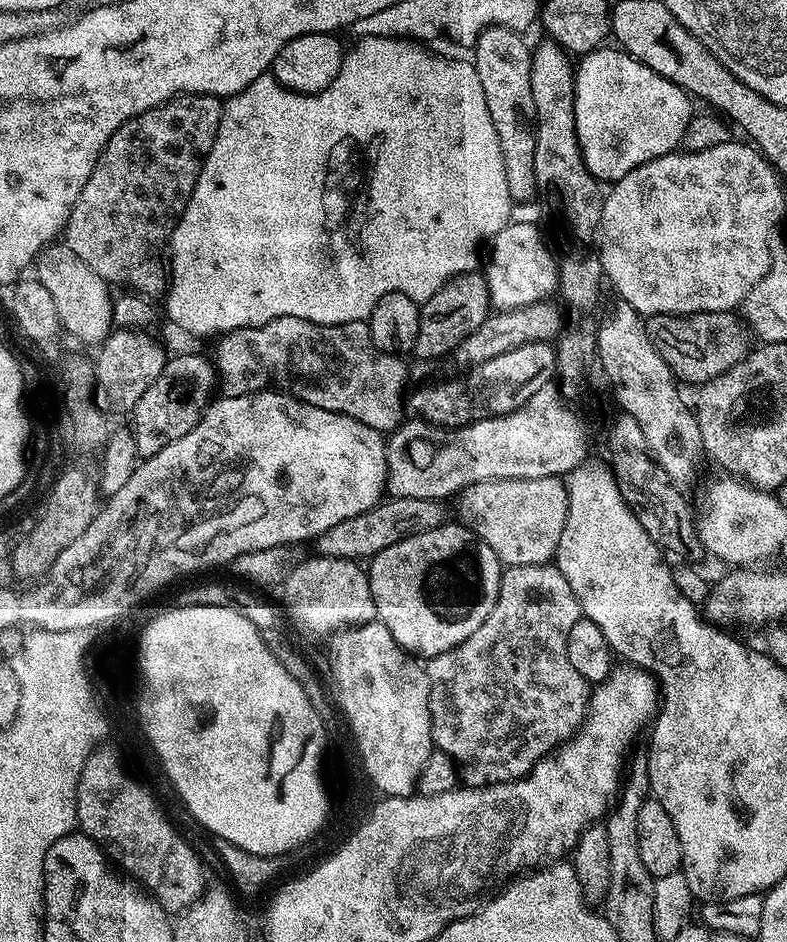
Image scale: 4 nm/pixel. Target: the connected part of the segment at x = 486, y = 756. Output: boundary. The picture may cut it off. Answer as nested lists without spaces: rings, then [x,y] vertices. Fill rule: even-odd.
[[[555,563],[531,564],[530,566],[508,566],[501,571],[500,589],[498,598],[494,602],[494,610],[490,610],[490,618],[466,638],[458,646],[446,650],[442,654],[431,657],[427,661],[426,671],[428,674],[428,709],[432,719],[432,743],[441,752],[445,752],[450,759],[455,760],[458,765],[458,776],[469,788],[485,788],[491,784],[505,784],[511,780],[520,780],[531,772],[537,762],[546,756],[551,756],[561,744],[571,740],[584,725],[584,718],[588,714],[588,701],[590,699],[590,685],[578,670],[574,670],[568,653],[570,642],[570,630],[582,619],[580,603],[570,590],[570,582],[558,570]]]

